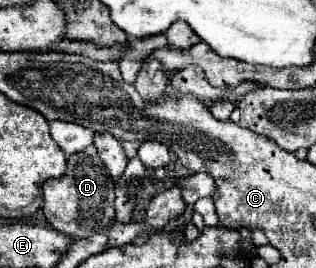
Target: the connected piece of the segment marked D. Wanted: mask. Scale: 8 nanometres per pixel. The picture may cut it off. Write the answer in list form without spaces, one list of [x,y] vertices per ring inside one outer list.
[[[86,153],[70,155],[66,173],[58,179],[44,181],[42,191],[42,209],[48,223],[56,231],[72,239],[84,239],[86,235],[94,235],[94,231],[106,229],[114,219],[114,181],[110,179],[104,163],[98,157],[90,157]]]

